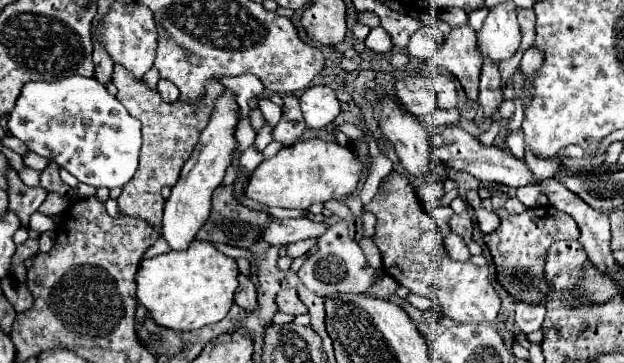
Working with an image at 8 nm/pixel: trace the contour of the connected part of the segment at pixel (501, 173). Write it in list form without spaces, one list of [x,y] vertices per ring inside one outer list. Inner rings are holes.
[[[446,125],[438,129],[438,135],[434,135],[432,139],[432,147],[434,147],[434,159],[438,159],[440,163],[452,165],[454,169],[466,171],[470,175],[474,175],[476,179],[488,181],[488,183],[504,183],[510,187],[520,187],[520,185],[540,185],[540,181],[534,177],[534,173],[528,169],[526,161],[516,159],[508,149],[502,151],[500,147],[488,147],[482,145],[476,137],[472,137],[468,131],[464,131],[458,125]]]

